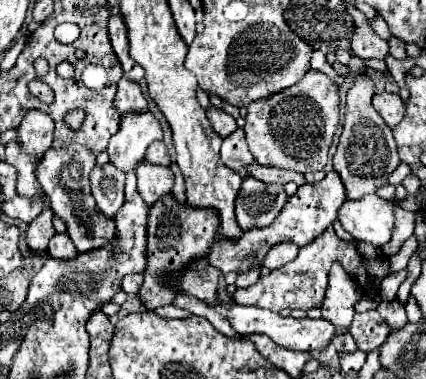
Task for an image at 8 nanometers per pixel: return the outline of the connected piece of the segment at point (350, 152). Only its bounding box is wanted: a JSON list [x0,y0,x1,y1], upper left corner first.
[334,76,400,200]

